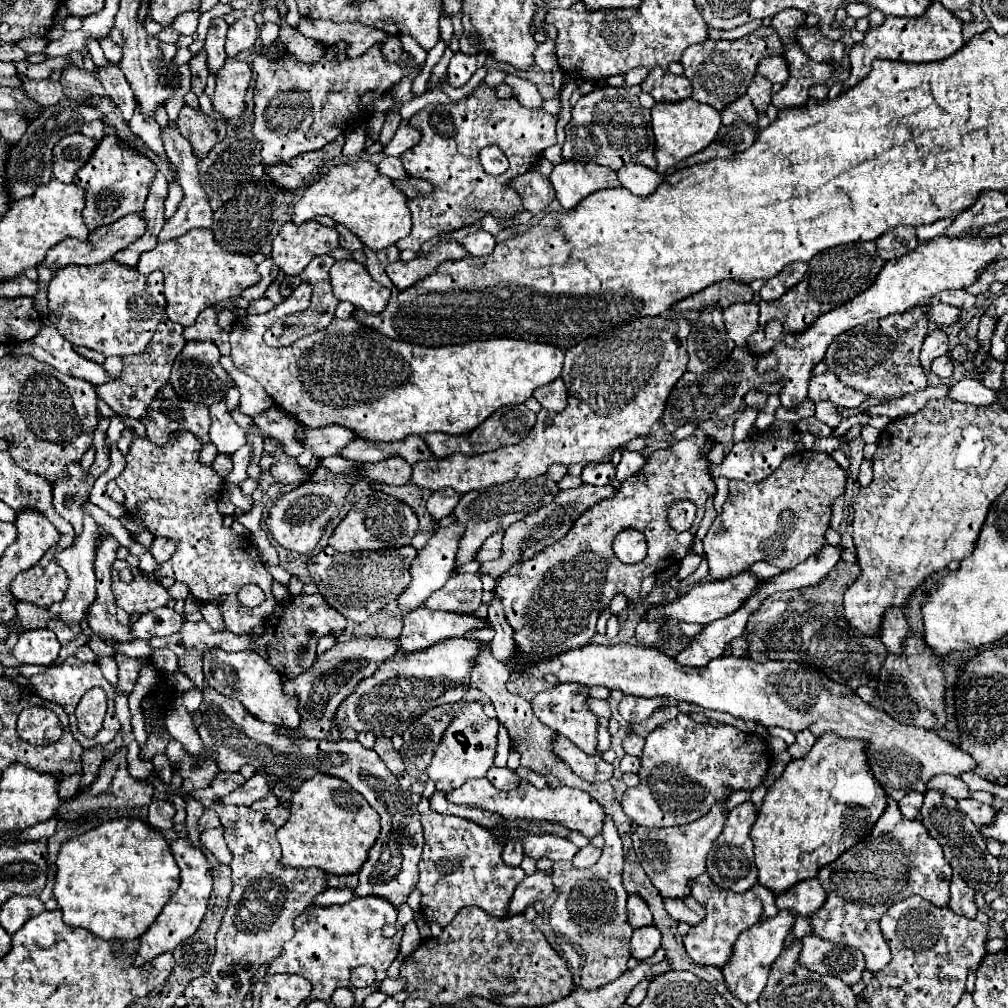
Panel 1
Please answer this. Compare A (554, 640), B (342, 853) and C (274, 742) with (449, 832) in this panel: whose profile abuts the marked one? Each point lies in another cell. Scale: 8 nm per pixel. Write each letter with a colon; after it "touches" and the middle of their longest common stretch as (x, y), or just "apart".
A: apart
B: apart
C: touches (422, 845)

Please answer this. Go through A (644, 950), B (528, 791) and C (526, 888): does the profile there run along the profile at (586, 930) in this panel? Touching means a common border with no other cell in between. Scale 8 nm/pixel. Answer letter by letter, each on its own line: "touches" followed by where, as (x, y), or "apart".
A: touches (629, 943)
B: touches (602, 825)
C: touches (552, 882)

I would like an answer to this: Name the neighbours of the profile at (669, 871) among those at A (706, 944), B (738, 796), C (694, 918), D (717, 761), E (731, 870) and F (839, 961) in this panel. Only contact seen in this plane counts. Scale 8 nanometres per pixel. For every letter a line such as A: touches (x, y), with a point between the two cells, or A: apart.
A: touches (693, 882)
B: touches (725, 805)
C: touches (677, 898)
D: touches (682, 825)
E: touches (708, 852)
F: apart

